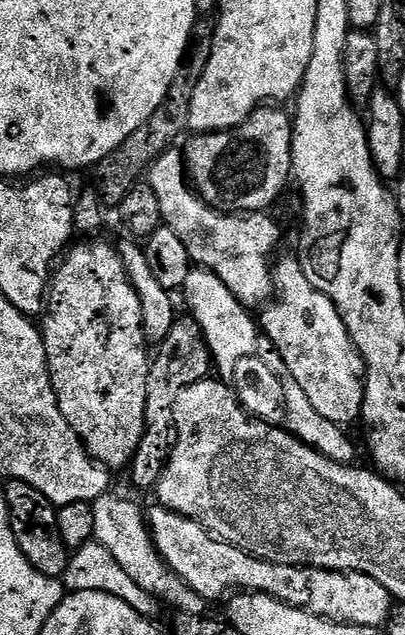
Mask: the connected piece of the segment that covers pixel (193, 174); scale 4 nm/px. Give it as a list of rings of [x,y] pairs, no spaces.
[[[260,107],[246,121],[234,129],[222,133],[200,133],[185,142],[184,160],[186,172],[194,191],[200,194],[214,209],[237,211],[239,214],[260,213],[269,210],[269,205],[282,193],[282,188],[292,181],[292,139],[294,126],[289,112],[281,113],[278,107]]]

